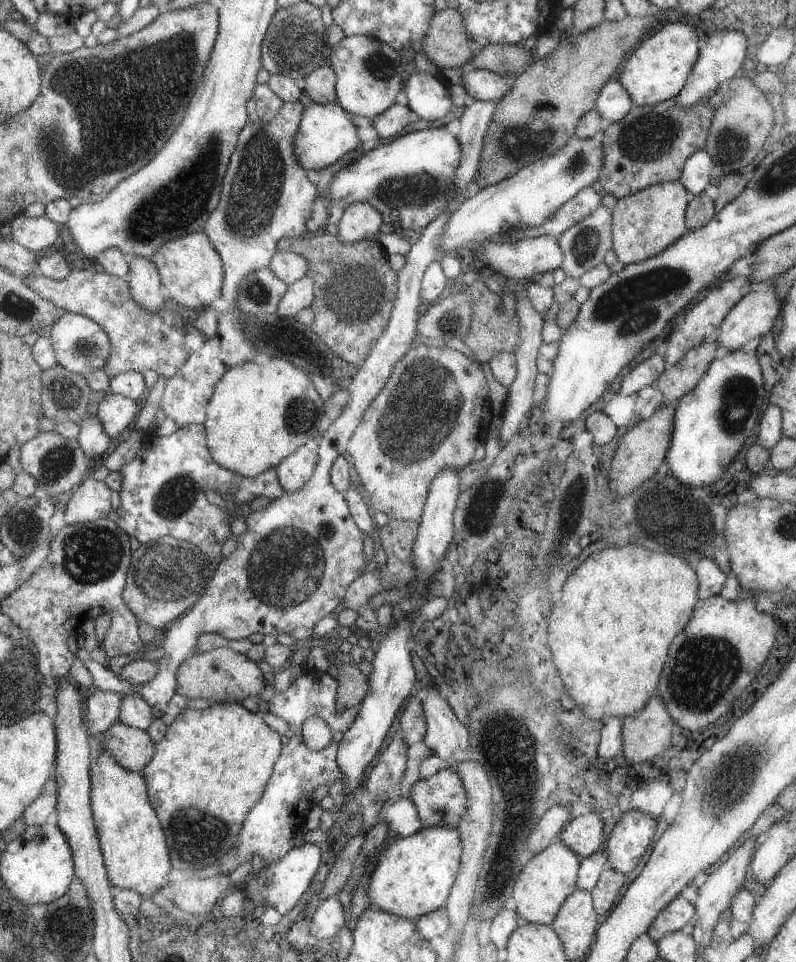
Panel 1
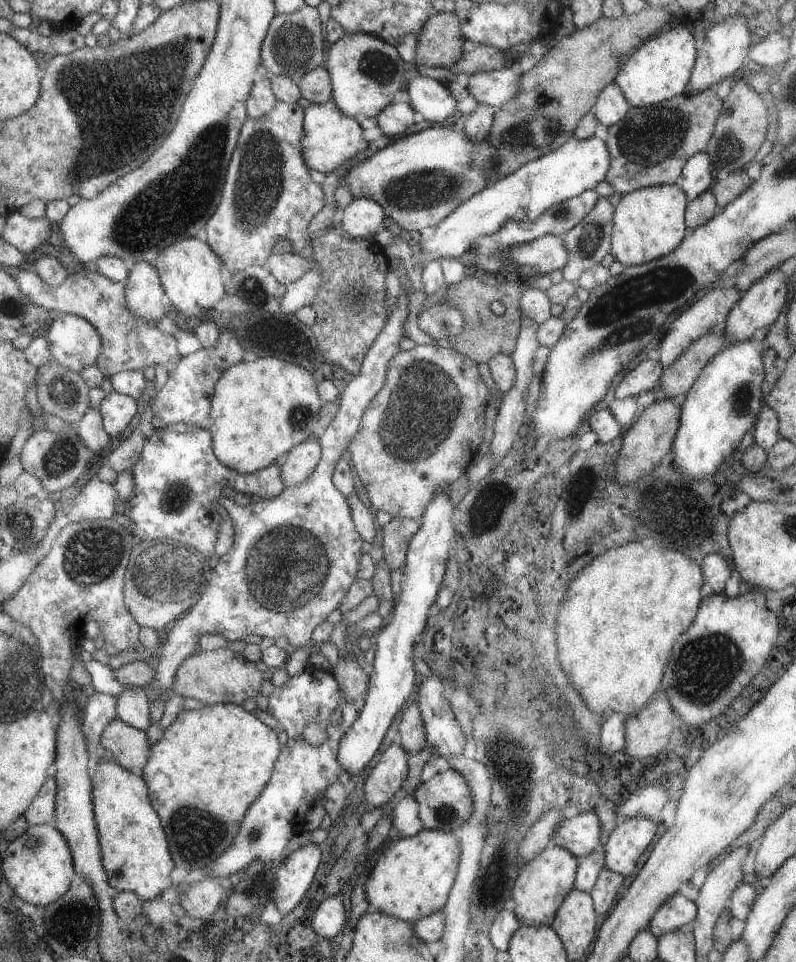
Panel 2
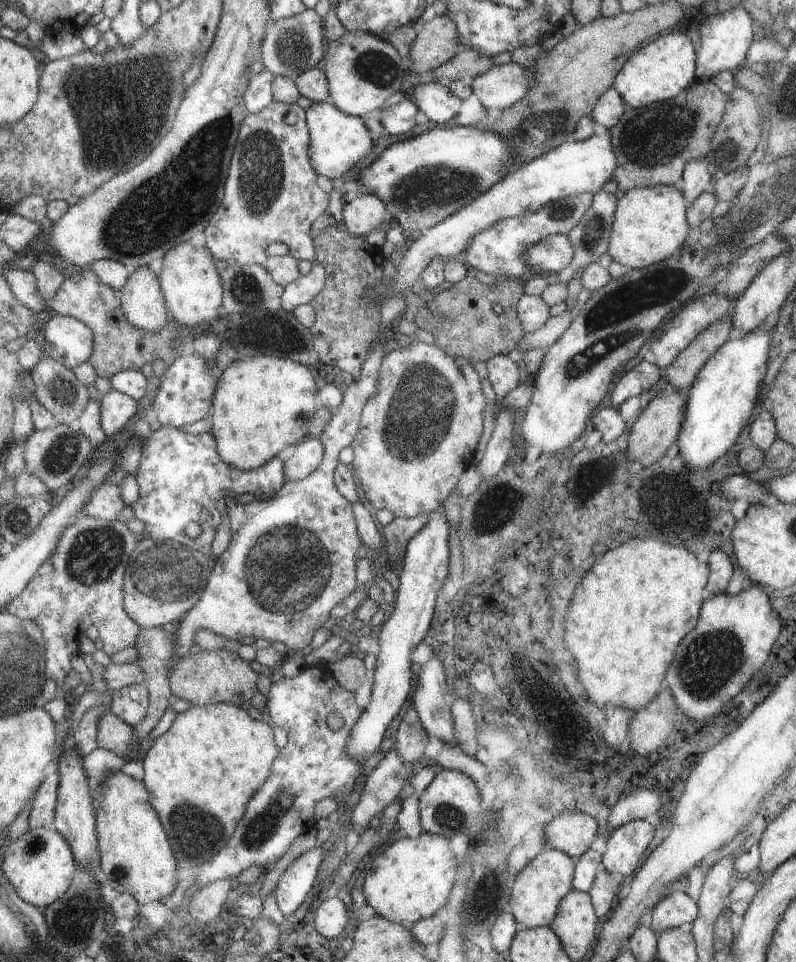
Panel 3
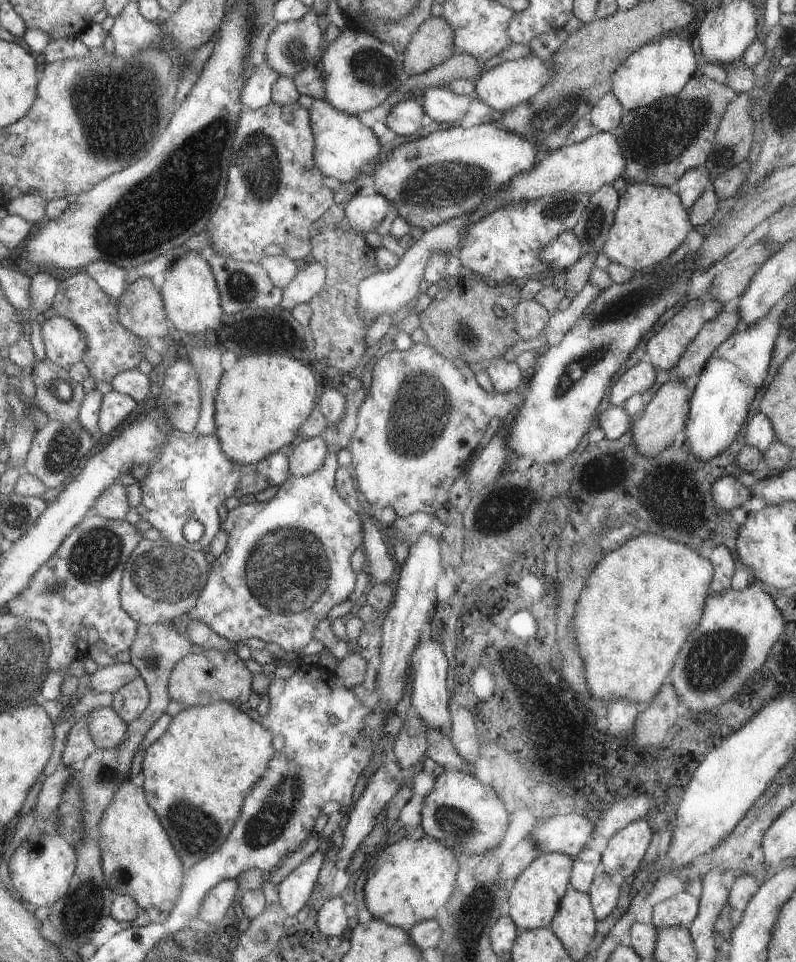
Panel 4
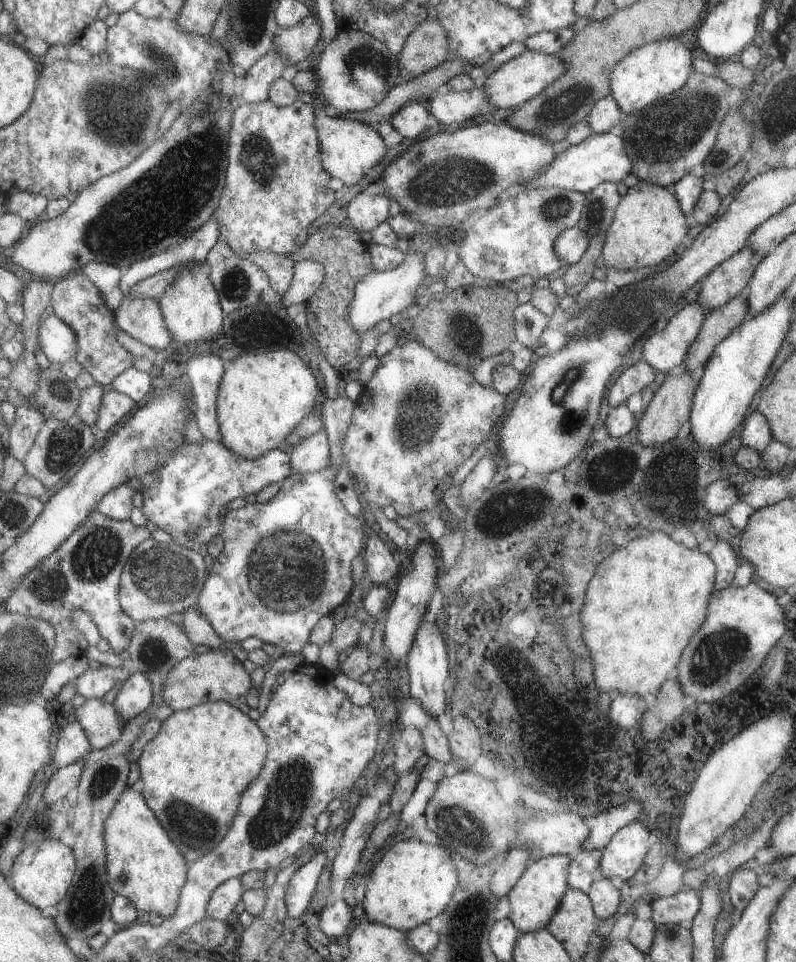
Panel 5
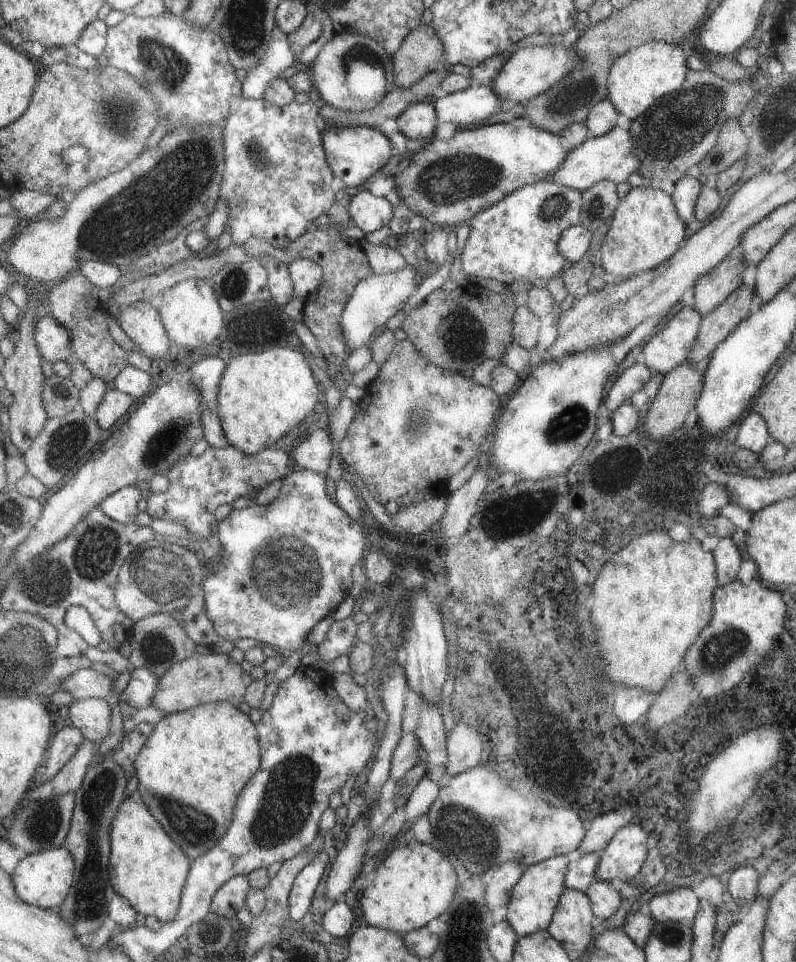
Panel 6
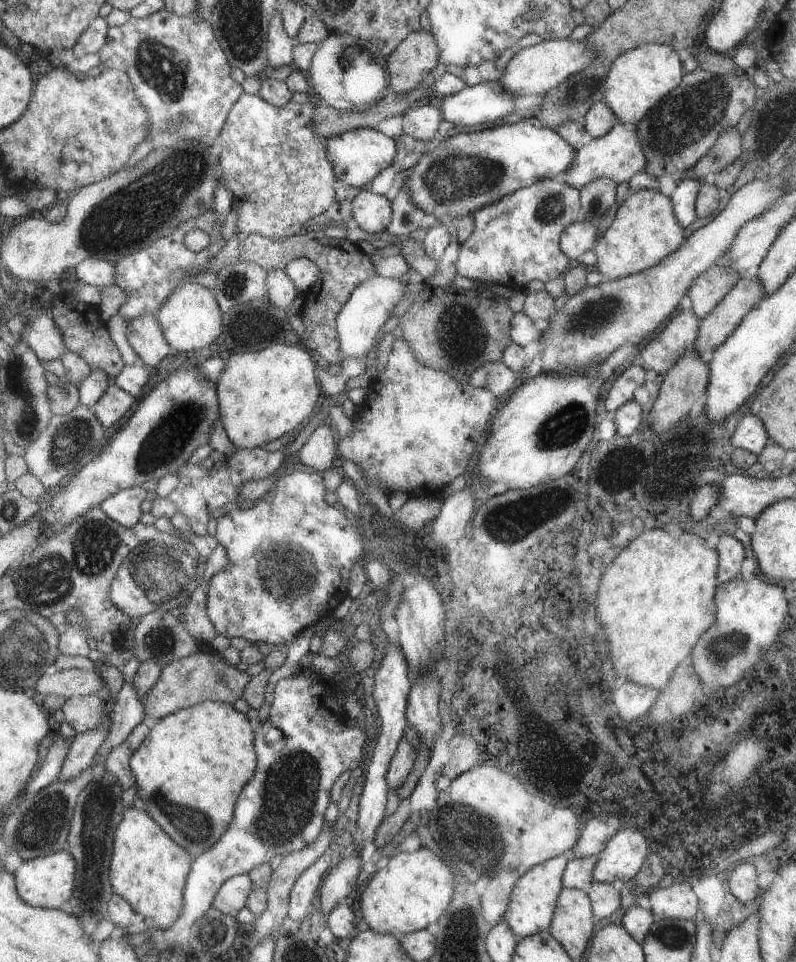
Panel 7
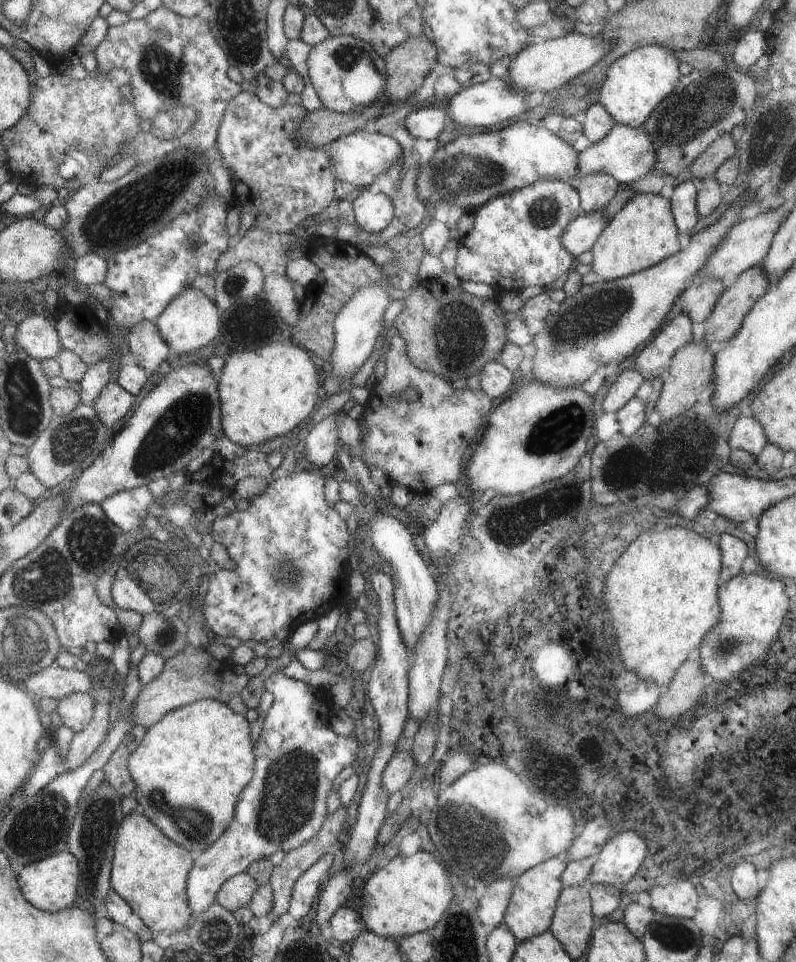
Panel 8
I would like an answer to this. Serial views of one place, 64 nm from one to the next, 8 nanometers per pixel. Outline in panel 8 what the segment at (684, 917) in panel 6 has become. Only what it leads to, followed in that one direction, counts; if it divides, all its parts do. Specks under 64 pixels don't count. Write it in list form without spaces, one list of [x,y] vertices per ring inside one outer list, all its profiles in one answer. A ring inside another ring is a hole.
[[[685,880],[653,884],[648,890],[650,908],[670,917],[691,919],[698,903],[698,892]]]

